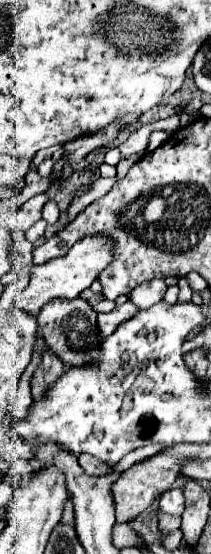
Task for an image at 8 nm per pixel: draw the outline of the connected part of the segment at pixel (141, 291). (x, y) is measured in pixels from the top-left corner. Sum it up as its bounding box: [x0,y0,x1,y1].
[130,280,166,308]

